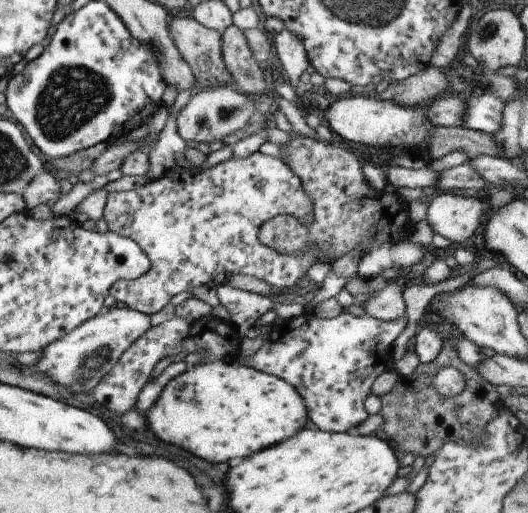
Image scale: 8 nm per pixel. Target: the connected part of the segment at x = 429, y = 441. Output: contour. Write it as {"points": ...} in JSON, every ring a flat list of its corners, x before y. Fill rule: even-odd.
{"points":[[448,343,443,344,443,347,439,350,437,357,435,357,435,359,433,361,430,361,429,363,426,363,426,364,419,363,415,367,415,369,412,371,412,373,409,374,407,377,403,377,403,376,398,375,398,378,396,379,396,382,393,384,390,391,380,397,380,407,379,407,377,414,381,415,381,419,383,419,383,423,380,425,380,427,377,431,377,434,379,436,381,436,382,438,384,438,387,442,391,443,392,445,397,445,397,447,399,447,399,449,401,449,401,451,411,453,411,455,414,455,415,458,419,457,419,458,423,458,423,460,425,457,429,457,429,455,431,455,431,453,434,454,442,445,445,445,448,442,458,443,460,446,464,446,464,447,469,446,469,447,481,448,481,447,483,447,483,445,481,445,481,443,483,443,483,439,485,439,484,426,486,426,488,424,488,422,490,422,492,420,492,418,495,418,497,413,499,413,500,410,498,410,496,408,497,403,499,401,500,400,499,400,497,391,495,390,495,385,493,385,493,383,490,384,488,381,485,381,485,379,483,379,471,366,468,366,458,356,458,353,456,352,456,350,454,348,451,348,448,345],[442,367,454,367,455,369,457,369,457,371,459,371,459,373,461,375,463,375,463,377,465,379,465,389,462,390,457,395,451,396,451,397,444,397,444,396,438,394,434,390,434,388,433,388,433,392,430,393,428,389,429,389,429,387,431,387,431,380,433,379,434,375,437,374,438,371]]}

